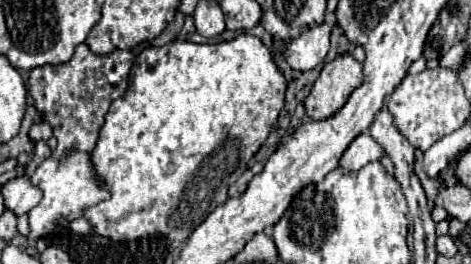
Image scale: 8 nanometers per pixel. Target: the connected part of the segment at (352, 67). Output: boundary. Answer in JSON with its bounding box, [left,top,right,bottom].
[306,53,362,121]

